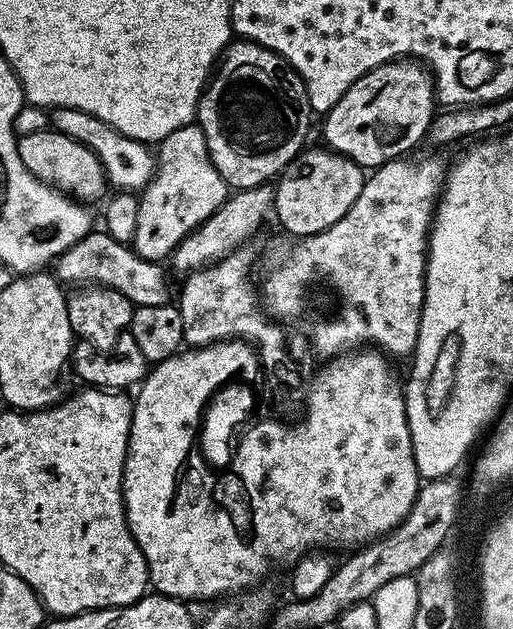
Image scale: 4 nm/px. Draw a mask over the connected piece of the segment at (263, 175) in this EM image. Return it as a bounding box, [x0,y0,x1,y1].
[196,40,312,191]

